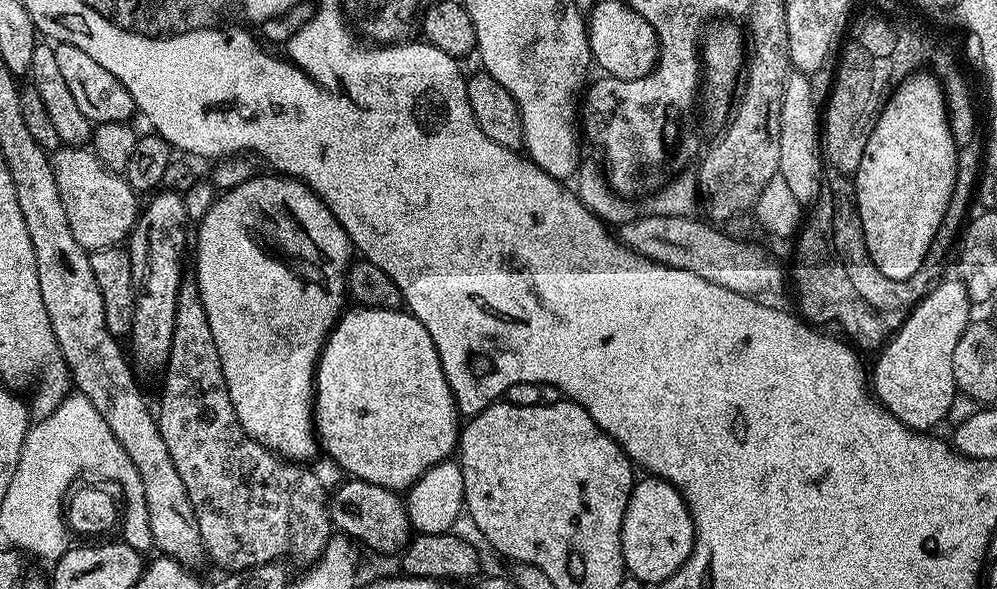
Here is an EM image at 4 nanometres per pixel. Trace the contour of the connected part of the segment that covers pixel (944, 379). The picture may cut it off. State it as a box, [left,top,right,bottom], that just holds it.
[870,278,973,432]

